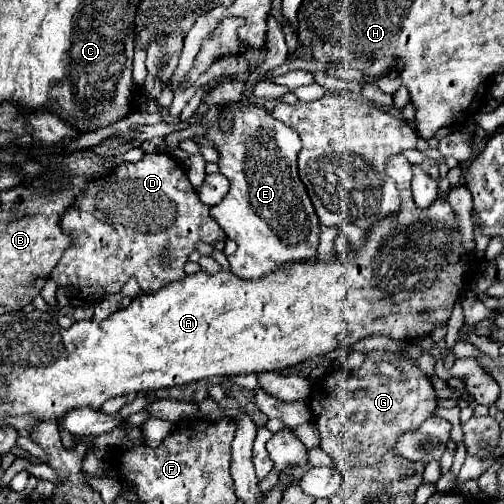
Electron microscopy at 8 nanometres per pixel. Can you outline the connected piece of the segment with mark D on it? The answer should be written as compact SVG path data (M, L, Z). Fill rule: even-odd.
M147 152L139 162L123 164L107 176L91 180L85 190L79 192L79 198L73 200L71 208L63 212L61 228L73 242L49 278L55 280L59 288L75 288L83 300L99 300L103 294L117 294L131 278L137 280L141 294L153 294L187 276L183 268L199 240L209 244L227 240L225 232L209 216L209 206L199 202L197 192L187 180L185 168L165 152Z

